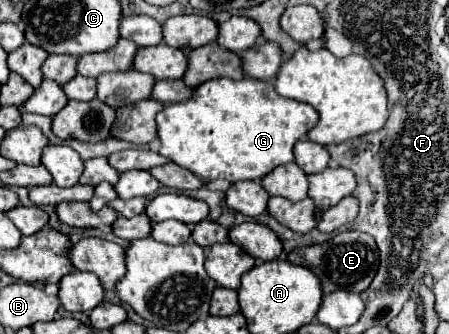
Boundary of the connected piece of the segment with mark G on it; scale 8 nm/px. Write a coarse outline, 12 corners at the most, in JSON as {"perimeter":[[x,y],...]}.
{"perimeter":[[219,77],[157,113],[159,153],[205,181],[295,159],[311,105]]}

